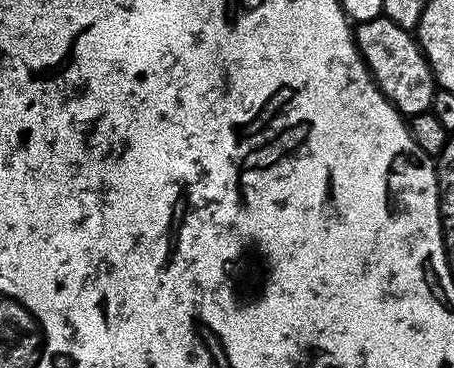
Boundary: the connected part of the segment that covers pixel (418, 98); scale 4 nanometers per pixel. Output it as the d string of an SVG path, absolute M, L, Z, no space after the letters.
M380 17L356 24L355 38L377 87L392 101L396 111L400 111L402 116L412 117L426 114L432 108L435 90L433 70L410 28L400 27L395 25L395 21Z

